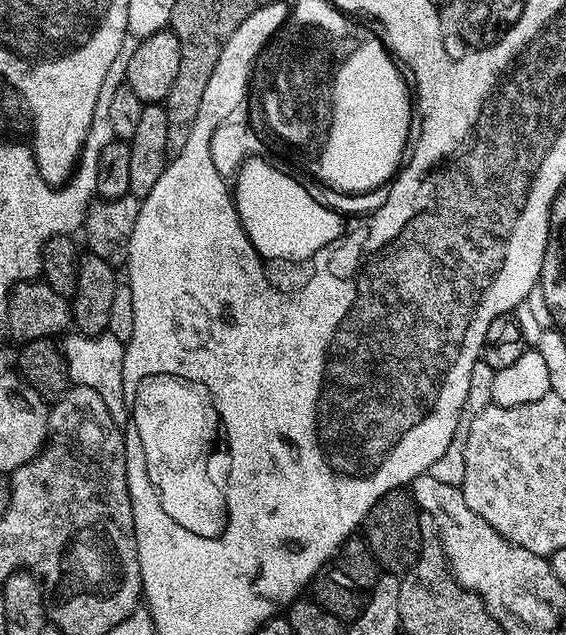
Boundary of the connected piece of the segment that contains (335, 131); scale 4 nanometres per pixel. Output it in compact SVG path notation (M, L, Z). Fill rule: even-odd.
M371 41L365 44L364 48L360 48L357 55L352 56L348 60L347 67L344 68L343 74L331 77L330 87L332 89L332 125L328 131L328 141L324 143L324 148L320 151L318 157L318 165L320 164L320 178L327 184L330 191L334 195L342 198L354 198L360 206L367 211L372 211L378 206L382 206L382 202L386 202L386 198L390 194L390 189L394 187L394 182L398 178L398 174L406 166L406 162L410 162L410 158L414 154L414 146L418 142L418 134L420 133L420 107L410 102L416 102L416 89L412 88L406 82L414 82L414 80L406 80L403 70L399 66L392 66L390 58L380 48L379 44Z

